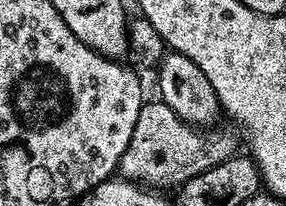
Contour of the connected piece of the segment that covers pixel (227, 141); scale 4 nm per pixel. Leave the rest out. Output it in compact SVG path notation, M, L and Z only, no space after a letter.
M145 100L138 123L134 123L134 135L130 135L130 147L120 160L119 176L143 187L179 187L194 175L202 175L202 171L237 156L234 134L212 132L216 131L205 132L208 134L203 137L197 126L188 125L163 101Z

